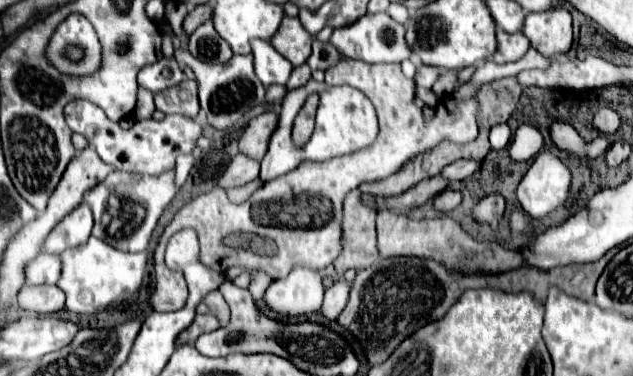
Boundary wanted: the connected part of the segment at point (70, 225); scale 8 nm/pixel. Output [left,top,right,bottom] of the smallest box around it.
[45,203,93,253]

